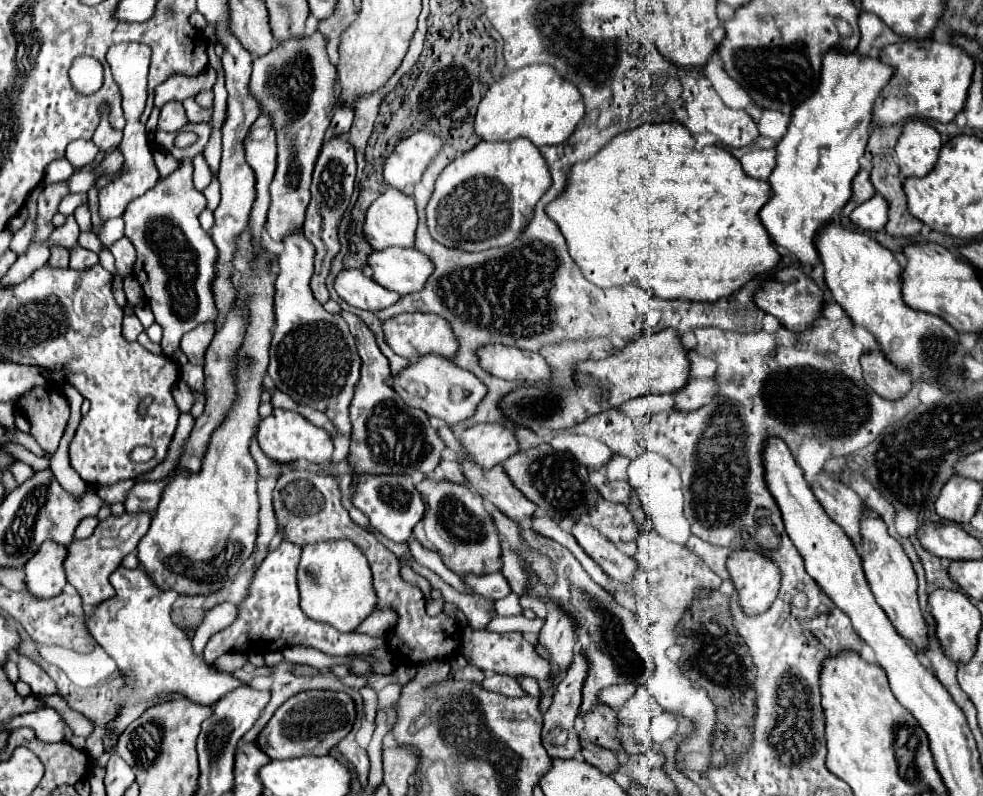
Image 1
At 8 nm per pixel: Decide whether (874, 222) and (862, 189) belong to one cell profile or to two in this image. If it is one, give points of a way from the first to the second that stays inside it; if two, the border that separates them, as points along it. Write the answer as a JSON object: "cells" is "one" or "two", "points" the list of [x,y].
{"cells":"two","points":[[850,219],[851,213],[859,205],[866,203],[876,194]]}

